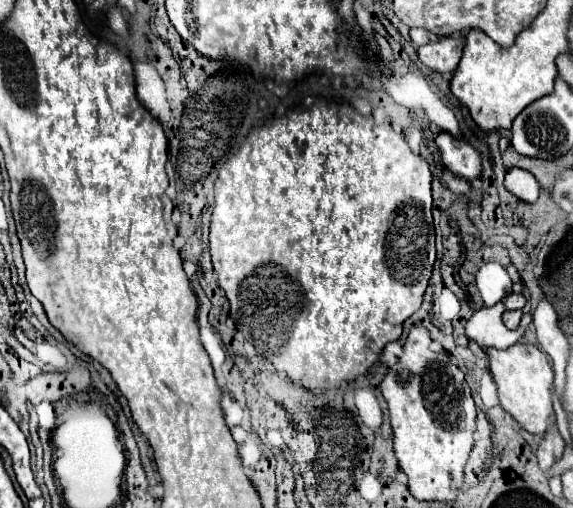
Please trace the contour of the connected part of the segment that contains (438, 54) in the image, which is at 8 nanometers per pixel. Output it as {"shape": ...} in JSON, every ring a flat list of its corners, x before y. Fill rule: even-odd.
{"shape":[[442,37,438,39,436,43,428,43,428,45,422,45,418,49,418,59,430,67,432,71,438,71,438,73,446,73,446,71,454,71,458,61,460,61,460,55,462,55,462,49,464,49,464,43,460,39,454,39,454,37]]}

